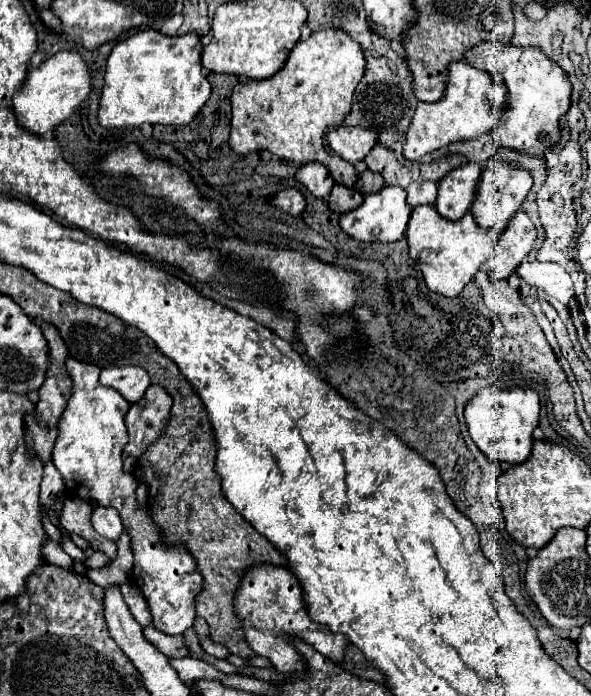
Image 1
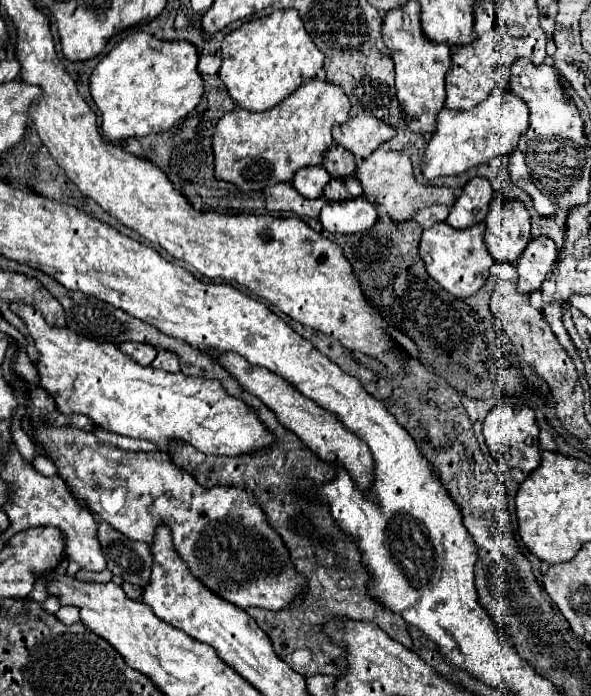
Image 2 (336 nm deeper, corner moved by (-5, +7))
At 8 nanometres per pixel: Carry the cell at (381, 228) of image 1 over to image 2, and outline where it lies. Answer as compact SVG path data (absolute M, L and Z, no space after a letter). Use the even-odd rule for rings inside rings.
M362 197L348 201L330 201L320 211L320 223L330 233L368 233L378 221L378 211Z

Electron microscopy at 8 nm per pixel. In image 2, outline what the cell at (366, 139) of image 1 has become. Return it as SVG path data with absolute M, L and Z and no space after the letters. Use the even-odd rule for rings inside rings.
M366 113L354 115L344 125L332 129L334 141L354 153L356 159L368 157L376 147L384 145L394 135L396 131L390 125Z

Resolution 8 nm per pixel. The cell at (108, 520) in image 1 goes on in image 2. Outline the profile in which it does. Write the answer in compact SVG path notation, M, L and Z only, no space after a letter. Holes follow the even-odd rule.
M56 425L32 427L32 431L34 431L32 439L44 447L46 457L52 459L52 463L56 465L58 477L66 483L66 487L74 497L86 503L86 507L92 513L96 513L116 531L124 533L128 539L142 541L148 545L154 543L156 529L160 525L166 525L172 533L174 549L188 565L190 573L206 589L210 589L224 601L242 609L260 607L270 611L282 611L296 597L308 591L304 575L300 575L290 561L288 547L284 545L282 537L270 527L266 515L262 519L262 509L250 491L238 487L222 487L222 485L206 489L196 479L192 479L190 473L176 467L168 453L124 451L112 443L98 439L92 431L76 427L56 427Z

